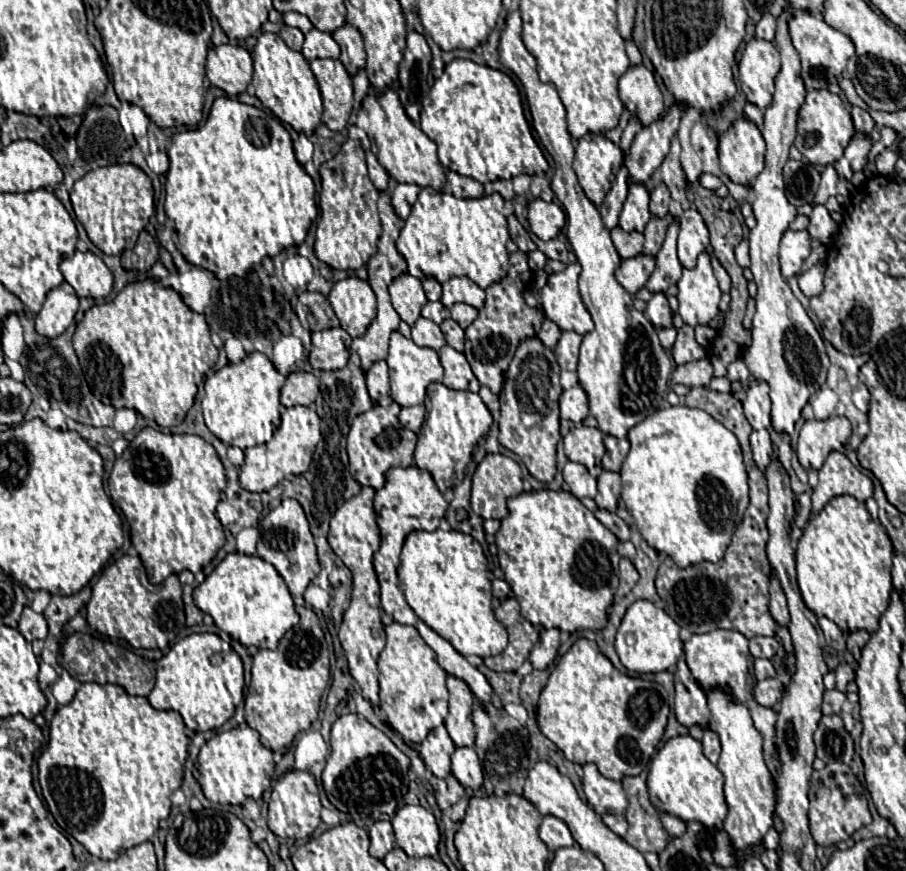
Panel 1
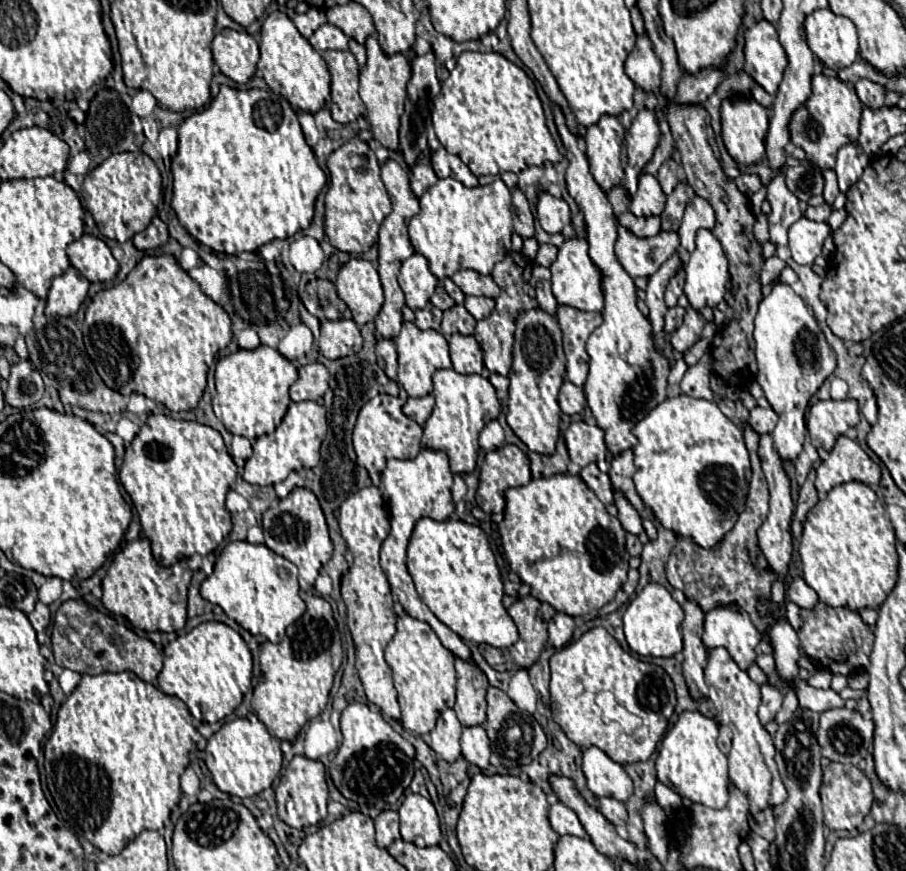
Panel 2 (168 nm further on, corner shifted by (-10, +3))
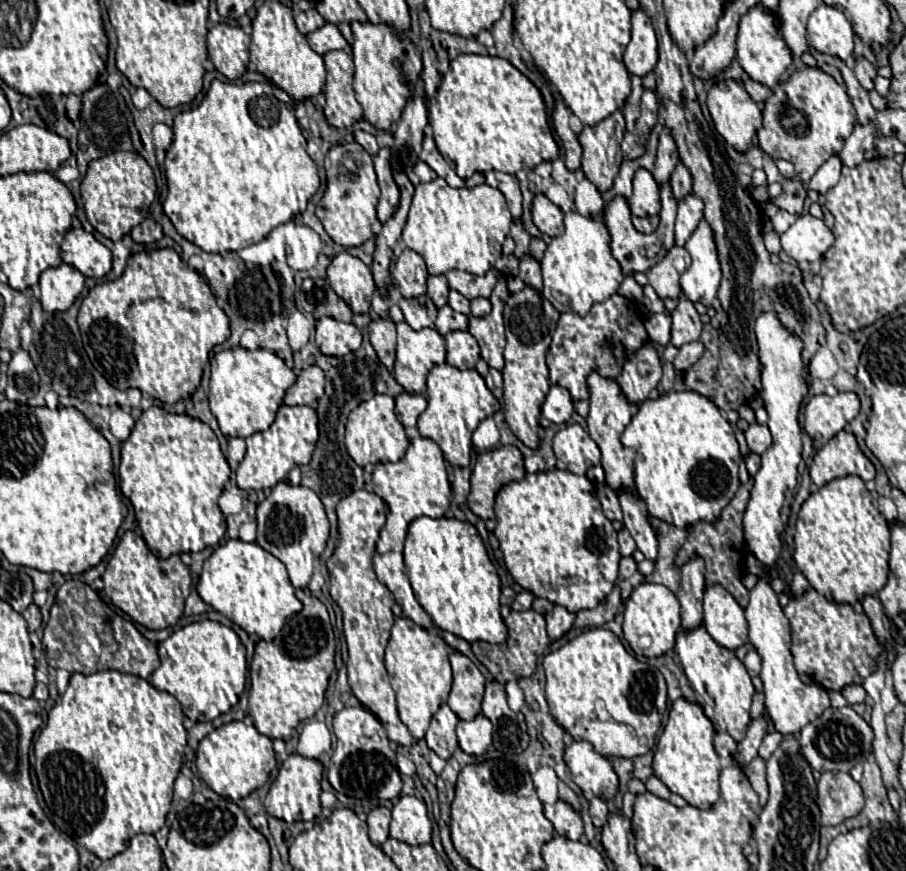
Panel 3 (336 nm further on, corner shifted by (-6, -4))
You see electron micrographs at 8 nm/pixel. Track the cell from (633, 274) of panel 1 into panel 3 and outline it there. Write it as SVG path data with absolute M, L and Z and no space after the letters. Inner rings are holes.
M670 182L662 184L662 220L660 220L660 226L652 234L642 234L634 228L630 206L624 196L616 196L610 200L604 212L604 222L612 238L610 242L612 254L622 264L624 274L646 272L650 266L654 266L654 262L658 262L658 258L662 258L662 254L666 254L666 250L670 250L670 246L674 246L674 218L676 218L676 198L672 194Z

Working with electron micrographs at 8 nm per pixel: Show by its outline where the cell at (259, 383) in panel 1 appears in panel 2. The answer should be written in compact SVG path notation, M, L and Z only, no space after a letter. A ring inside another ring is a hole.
M260 345L252 351L240 349L216 363L213 411L232 435L240 435L250 441L260 435L272 435L288 411L288 389L296 379L296 367L276 349L268 345Z

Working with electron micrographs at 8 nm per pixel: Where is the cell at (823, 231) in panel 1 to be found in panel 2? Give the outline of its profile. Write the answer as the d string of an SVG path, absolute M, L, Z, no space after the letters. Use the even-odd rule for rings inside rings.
M824 171L824 179L826 179L826 185L824 185L824 199L826 199L826 203L828 205L834 205L834 199L836 199L836 195L840 193L838 191L838 183L836 183L836 175L834 175L834 171Z

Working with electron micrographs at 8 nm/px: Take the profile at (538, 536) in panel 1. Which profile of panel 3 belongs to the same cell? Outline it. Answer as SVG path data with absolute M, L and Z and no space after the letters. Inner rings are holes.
M546 470L526 474L522 480L502 486L496 494L496 538L504 552L504 562L512 578L532 592L534 596L546 598L552 604L566 606L570 612L596 608L618 580L618 542L612 522L606 518L596 496L596 487L586 476L572 474L568 470Z

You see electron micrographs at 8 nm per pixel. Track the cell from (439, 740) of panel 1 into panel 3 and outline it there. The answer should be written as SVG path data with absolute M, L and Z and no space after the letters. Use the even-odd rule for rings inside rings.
M442 704L438 712L432 716L432 724L426 732L428 748L434 750L444 760L448 760L458 748L458 740L454 732L456 724L458 724L458 716L450 710L448 704Z

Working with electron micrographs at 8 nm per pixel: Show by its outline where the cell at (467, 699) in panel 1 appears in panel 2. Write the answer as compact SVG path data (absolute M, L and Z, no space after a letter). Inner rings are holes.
M456 659L456 705L454 711L462 727L478 727L486 721L488 679L472 661Z

